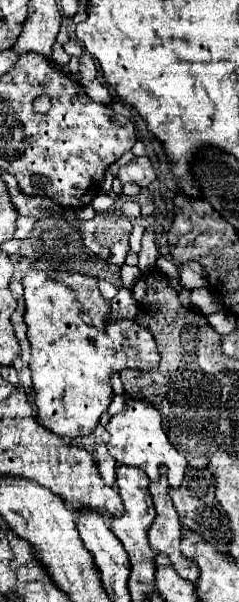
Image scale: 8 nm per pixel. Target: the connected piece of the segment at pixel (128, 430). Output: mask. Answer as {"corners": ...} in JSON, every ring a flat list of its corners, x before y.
{"corners":[[127,399,125,409,121,413,113,415,105,429,111,435,107,449,117,463,141,467,141,469,145,469,149,479,157,479,159,465,165,465,169,469,169,485,171,487,181,485,183,475,185,475,185,467,187,467,187,459,169,443,165,431,163,431,161,413,159,413,159,409,155,409,155,405,151,405,145,399]]}

